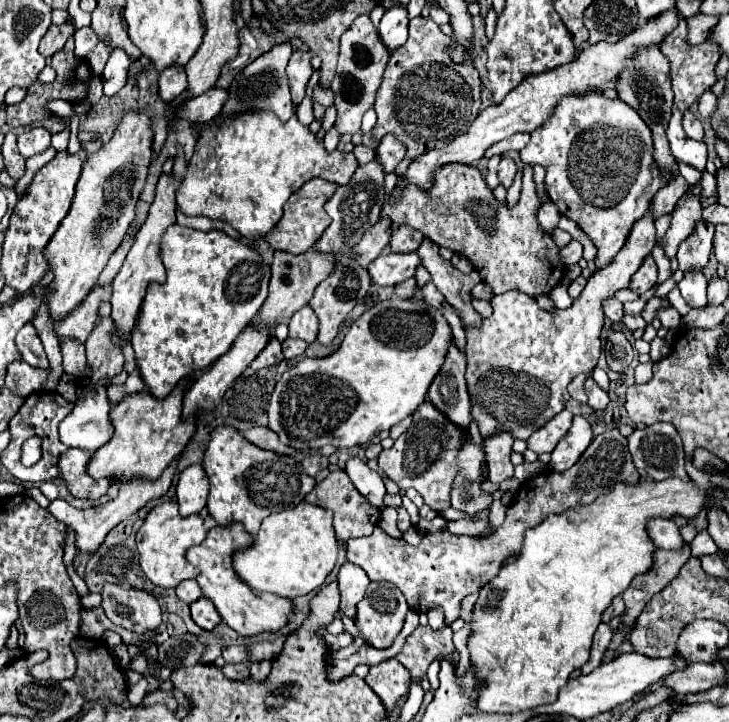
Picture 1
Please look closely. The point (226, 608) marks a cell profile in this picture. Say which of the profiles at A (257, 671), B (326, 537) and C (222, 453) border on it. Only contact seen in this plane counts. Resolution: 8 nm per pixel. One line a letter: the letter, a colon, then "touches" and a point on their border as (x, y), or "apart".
A: apart
B: touches (247, 583)
C: touches (240, 523)

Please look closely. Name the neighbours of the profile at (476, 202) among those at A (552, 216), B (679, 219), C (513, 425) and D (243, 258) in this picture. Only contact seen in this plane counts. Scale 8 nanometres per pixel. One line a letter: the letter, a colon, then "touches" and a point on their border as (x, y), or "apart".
A: touches (539, 223)
B: apart
C: touches (516, 289)
D: apart

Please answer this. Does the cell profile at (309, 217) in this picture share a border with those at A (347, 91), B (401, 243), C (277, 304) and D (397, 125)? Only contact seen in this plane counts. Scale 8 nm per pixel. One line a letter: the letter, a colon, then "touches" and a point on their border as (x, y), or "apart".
A: apart
B: apart
C: touches (294, 253)
D: apart

